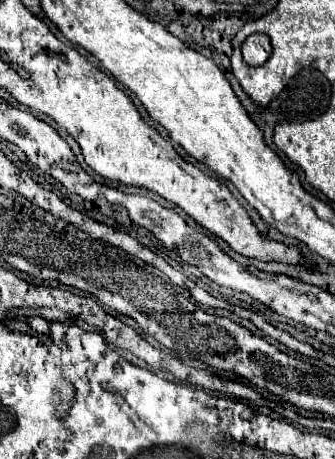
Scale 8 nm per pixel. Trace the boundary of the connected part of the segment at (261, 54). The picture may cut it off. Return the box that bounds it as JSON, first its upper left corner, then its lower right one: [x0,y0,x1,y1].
[241,33,271,67]

